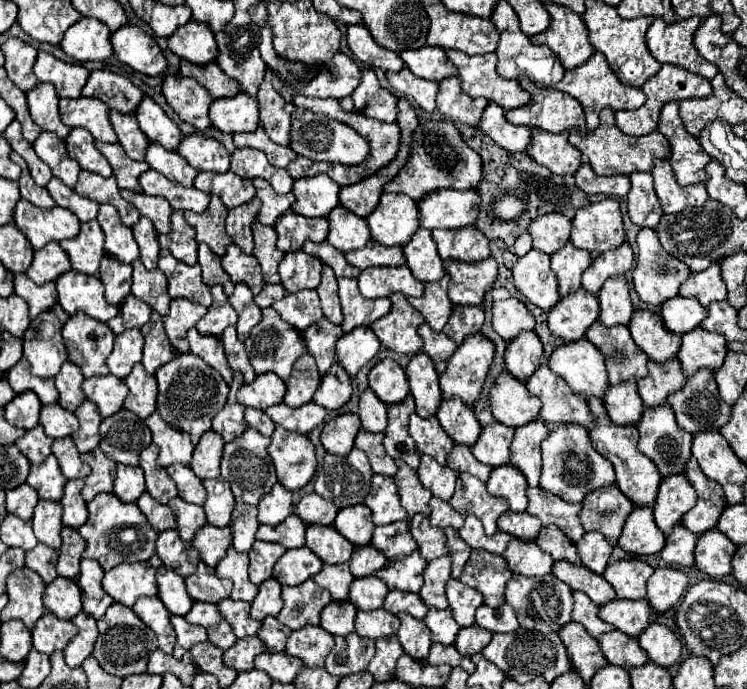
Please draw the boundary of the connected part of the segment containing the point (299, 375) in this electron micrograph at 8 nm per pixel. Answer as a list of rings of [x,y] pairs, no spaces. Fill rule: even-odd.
[[[305,353],[301,359],[295,361],[293,365],[293,373],[287,379],[287,393],[285,393],[285,405],[289,407],[301,407],[305,403],[309,403],[313,399],[315,389],[319,387],[321,375],[317,371],[315,359]]]

